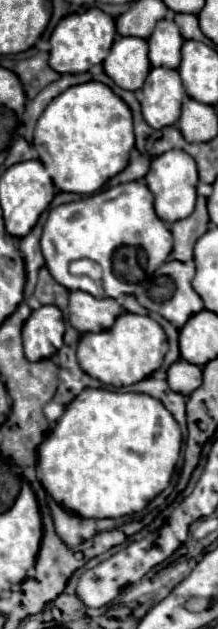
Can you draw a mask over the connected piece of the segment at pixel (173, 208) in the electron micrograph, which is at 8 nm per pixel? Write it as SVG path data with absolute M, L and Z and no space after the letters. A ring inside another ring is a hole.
M170 149L170 151L154 157L150 171L146 173L144 179L146 179L146 185L150 187L150 191L154 193L154 209L162 221L174 223L174 221L190 215L190 211L194 211L198 169L196 169L196 161L186 151Z

